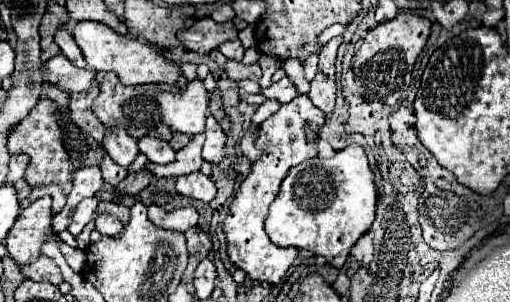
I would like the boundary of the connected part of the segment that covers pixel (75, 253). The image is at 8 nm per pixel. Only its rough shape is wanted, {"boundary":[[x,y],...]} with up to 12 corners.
{"boundary":[[61,241],[60,250],[71,269],[80,273],[86,265],[86,252]]}

